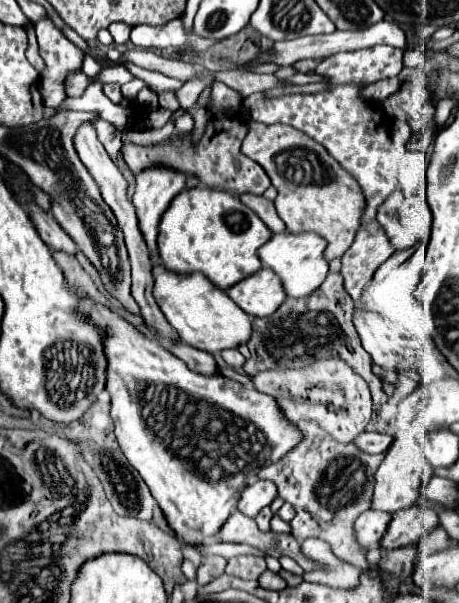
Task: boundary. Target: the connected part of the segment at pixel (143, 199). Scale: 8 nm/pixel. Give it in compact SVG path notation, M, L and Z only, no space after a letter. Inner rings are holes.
M147 169L137 175L137 187L133 193L133 205L137 209L139 229L151 251L155 265L161 265L157 253L157 233L163 213L169 209L171 201L185 189L187 175L173 169Z

